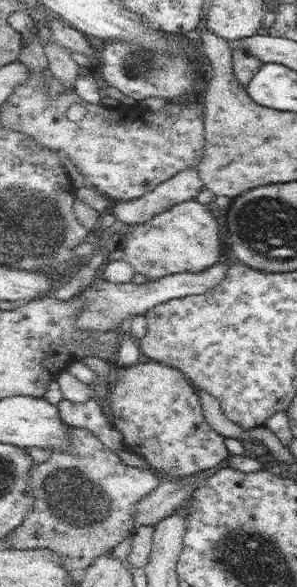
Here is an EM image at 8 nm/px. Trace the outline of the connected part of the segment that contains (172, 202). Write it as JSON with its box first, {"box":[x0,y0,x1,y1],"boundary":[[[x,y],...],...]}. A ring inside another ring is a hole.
{"box":[114,167,206,226],"boundary":[[[192,167],[159,185],[152,193],[144,197],[130,201],[114,201],[116,205],[114,214],[116,219],[126,224],[140,226],[179,203],[196,200],[204,187],[206,185],[200,175],[199,167]]]}

